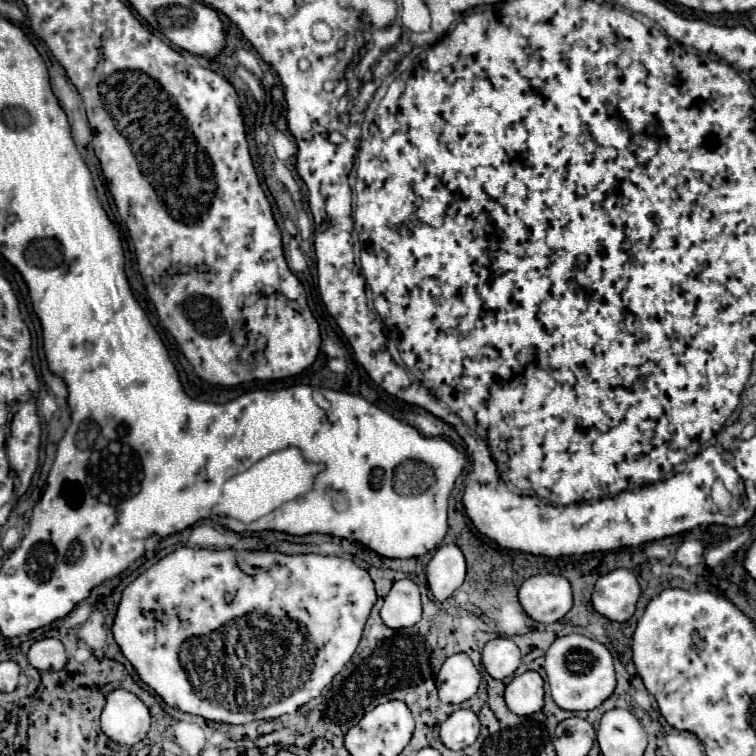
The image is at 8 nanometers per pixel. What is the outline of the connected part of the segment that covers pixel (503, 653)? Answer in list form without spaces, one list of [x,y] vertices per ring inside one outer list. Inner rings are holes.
[[[496,637],[482,651],[482,665],[494,679],[510,677],[520,665],[520,649],[508,637]]]

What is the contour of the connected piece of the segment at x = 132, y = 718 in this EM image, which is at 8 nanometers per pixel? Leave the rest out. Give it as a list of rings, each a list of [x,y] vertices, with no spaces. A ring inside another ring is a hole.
[[[116,689],[108,695],[102,711],[102,731],[116,743],[134,745],[142,741],[150,727],[148,707],[130,691]]]

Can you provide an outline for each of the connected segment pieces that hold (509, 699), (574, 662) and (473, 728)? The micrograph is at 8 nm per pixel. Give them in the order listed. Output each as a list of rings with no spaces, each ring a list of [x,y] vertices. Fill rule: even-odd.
[[[536,671],[516,675],[506,685],[506,705],[516,715],[532,715],[544,707],[544,681]]]
[[[566,635],[556,639],[546,653],[546,675],[552,699],[566,711],[590,711],[600,707],[616,687],[616,673],[610,651],[594,639],[584,635]]]
[[[458,709],[440,725],[440,739],[448,749],[464,749],[476,741],[480,733],[480,721],[474,711]]]

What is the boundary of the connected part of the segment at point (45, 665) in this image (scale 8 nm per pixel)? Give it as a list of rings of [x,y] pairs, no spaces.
[[[42,639],[30,647],[28,661],[42,671],[60,671],[68,663],[68,657],[60,639]]]

